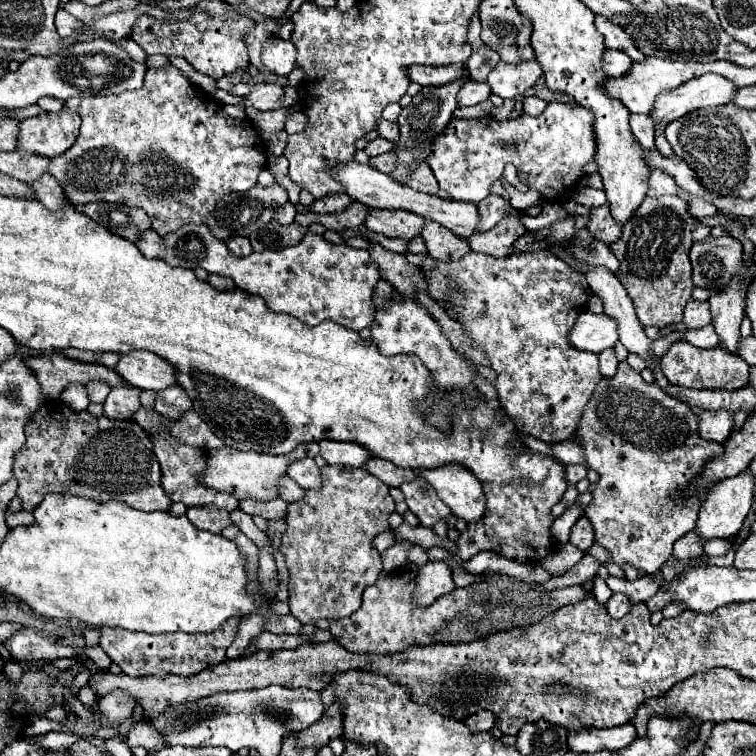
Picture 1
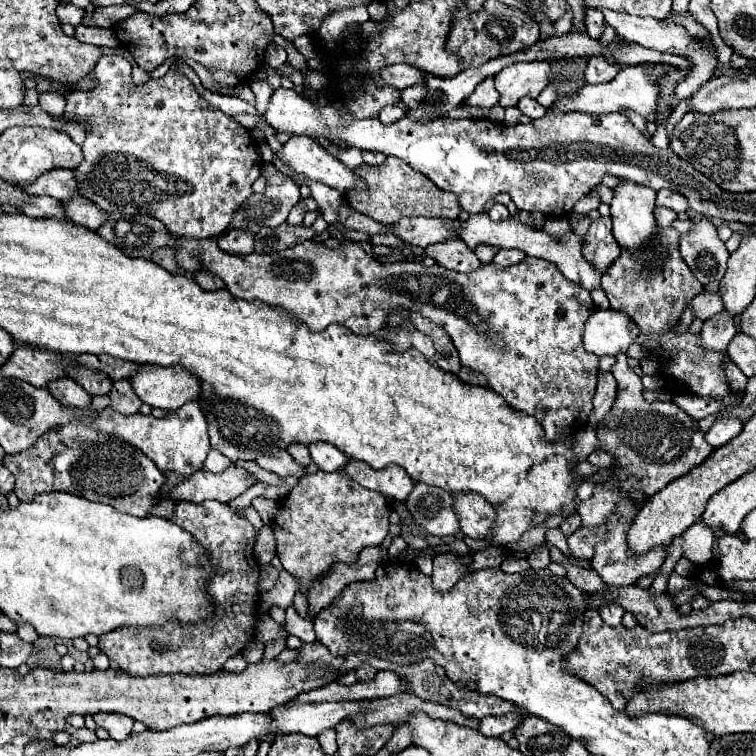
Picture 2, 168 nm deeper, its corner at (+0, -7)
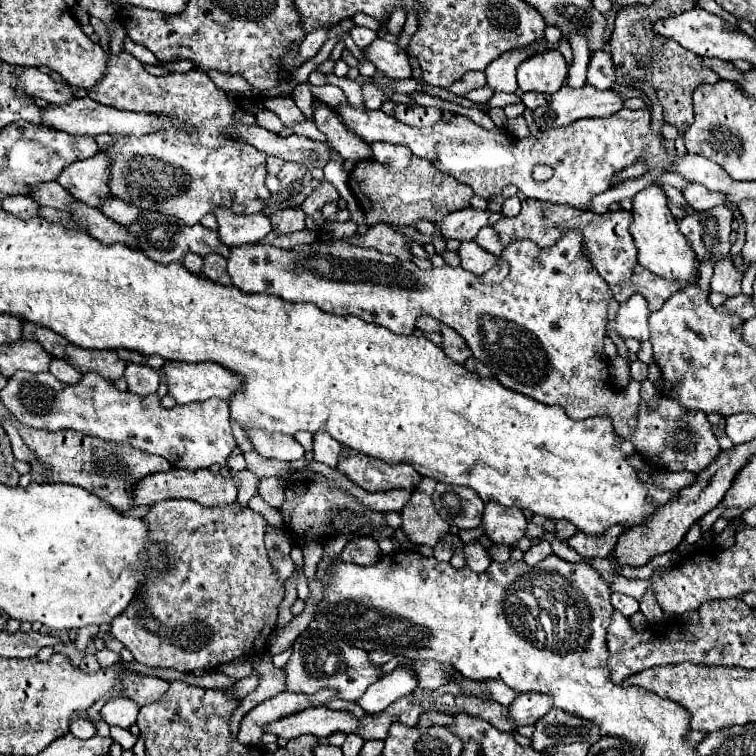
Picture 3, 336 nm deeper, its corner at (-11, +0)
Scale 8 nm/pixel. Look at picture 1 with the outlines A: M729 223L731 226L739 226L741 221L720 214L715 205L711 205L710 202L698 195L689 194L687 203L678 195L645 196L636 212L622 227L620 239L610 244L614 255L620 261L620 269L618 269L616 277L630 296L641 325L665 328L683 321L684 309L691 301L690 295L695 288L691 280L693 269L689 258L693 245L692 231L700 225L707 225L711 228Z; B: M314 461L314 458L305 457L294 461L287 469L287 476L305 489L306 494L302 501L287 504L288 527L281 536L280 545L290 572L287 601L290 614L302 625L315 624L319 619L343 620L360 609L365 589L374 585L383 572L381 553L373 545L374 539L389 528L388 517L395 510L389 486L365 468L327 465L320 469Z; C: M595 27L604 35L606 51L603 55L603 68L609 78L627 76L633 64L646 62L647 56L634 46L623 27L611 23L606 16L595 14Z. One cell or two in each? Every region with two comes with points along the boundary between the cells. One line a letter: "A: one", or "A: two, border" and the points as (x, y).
A: two, border (687, 203), (687, 210), (694, 216), (702, 217), (719, 214)
B: two, border (321, 469), (321, 486), (318, 489), (306, 490)
C: two, border (607, 49), (621, 50), (633, 63)

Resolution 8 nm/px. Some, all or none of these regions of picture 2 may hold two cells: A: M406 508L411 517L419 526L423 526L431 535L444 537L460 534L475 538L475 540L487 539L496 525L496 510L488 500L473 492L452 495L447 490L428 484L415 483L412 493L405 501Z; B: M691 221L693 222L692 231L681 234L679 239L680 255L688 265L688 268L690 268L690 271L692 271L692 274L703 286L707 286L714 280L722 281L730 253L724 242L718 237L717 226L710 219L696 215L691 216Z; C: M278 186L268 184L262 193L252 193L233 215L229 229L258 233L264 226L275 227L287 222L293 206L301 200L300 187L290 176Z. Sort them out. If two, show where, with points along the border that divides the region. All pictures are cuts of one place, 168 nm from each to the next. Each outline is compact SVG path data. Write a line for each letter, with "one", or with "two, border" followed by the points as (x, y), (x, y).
A: two, border (453, 495), (452, 508), (459, 520), (461, 533)
B: one
C: one

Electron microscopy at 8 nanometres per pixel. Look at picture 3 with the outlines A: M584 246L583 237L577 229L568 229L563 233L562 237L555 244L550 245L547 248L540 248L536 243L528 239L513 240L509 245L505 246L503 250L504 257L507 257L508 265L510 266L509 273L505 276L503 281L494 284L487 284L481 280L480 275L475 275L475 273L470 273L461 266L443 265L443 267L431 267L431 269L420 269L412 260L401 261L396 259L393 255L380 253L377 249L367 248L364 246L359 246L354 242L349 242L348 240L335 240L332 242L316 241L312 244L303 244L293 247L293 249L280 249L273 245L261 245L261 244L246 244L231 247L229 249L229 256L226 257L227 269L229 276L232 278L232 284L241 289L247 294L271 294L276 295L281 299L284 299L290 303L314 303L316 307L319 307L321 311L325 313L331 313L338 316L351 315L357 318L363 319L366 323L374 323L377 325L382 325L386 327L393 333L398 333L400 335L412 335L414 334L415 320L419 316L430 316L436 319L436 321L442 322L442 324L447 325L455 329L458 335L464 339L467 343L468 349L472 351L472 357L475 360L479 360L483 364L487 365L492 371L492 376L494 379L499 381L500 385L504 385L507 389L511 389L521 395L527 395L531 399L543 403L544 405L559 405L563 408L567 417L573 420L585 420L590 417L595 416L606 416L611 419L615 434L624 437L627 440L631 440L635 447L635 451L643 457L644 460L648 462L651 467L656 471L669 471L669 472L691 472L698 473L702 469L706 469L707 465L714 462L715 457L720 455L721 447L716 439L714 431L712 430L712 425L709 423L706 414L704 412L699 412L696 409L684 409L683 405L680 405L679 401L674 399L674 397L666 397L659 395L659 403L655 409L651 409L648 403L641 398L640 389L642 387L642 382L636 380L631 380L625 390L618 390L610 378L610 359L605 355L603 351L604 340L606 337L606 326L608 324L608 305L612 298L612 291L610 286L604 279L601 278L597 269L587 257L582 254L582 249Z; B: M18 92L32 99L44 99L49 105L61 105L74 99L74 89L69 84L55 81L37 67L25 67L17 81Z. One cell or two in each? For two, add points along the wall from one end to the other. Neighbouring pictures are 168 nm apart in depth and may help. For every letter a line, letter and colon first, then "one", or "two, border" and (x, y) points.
A: two, border (641, 399), (638, 402), (635, 425), (630, 435), (631, 439)
B: one

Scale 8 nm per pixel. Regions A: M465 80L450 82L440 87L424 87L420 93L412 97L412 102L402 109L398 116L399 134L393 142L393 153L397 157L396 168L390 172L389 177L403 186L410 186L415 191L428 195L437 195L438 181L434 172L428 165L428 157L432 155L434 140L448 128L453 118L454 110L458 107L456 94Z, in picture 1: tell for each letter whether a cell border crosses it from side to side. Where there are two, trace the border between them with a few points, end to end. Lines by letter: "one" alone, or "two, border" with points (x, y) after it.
A: two, border (426, 162), (415, 162), (409, 166), (410, 173), (406, 181), (407, 185)

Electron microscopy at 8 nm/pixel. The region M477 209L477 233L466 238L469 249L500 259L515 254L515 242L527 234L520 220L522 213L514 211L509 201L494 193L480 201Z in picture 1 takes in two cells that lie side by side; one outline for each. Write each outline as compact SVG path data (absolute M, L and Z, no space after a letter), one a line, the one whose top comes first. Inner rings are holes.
M491 193L486 199L477 204L479 221L477 221L477 232L485 233L494 228L498 221L504 218L508 212L513 212L510 202L503 197Z
M513 211L504 215L498 224L485 233L474 233L466 238L469 249L503 259L515 254L515 242L527 234L520 220L521 212Z

